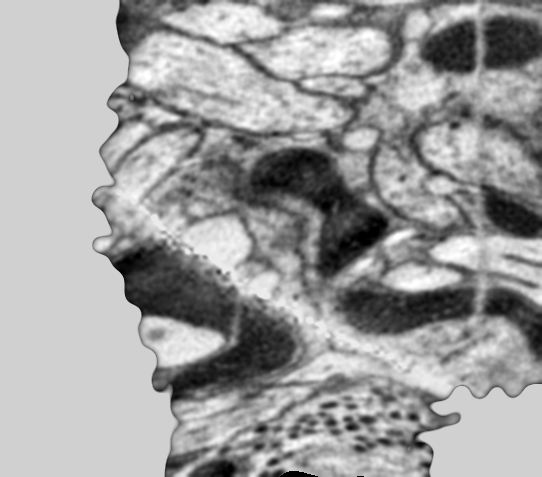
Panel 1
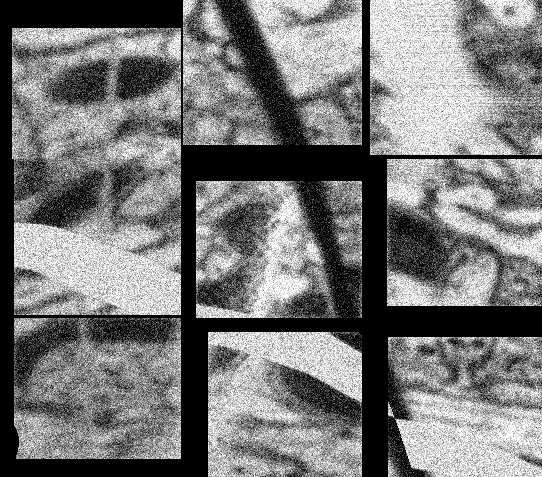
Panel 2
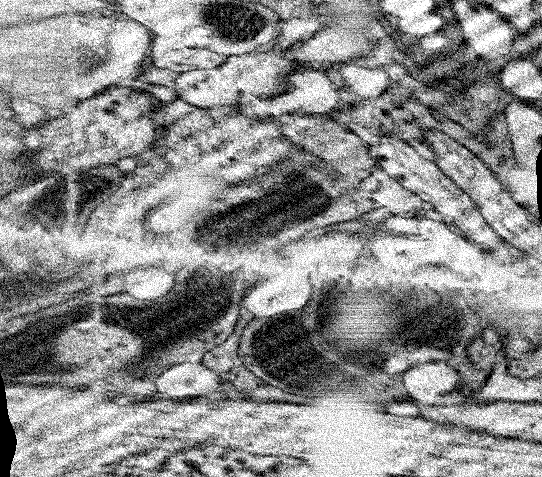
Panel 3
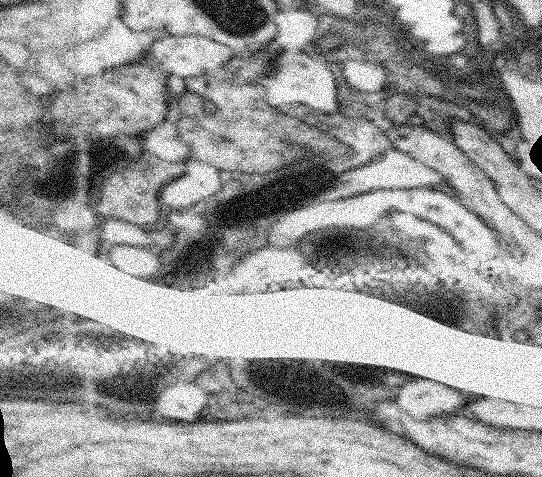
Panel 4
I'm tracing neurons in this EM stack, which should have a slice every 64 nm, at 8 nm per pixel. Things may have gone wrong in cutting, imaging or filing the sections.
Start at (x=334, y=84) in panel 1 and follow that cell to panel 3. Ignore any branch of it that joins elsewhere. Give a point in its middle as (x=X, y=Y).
(x=218, y=88)

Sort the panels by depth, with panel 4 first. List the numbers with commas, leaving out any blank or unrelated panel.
4, 3, 2, 1

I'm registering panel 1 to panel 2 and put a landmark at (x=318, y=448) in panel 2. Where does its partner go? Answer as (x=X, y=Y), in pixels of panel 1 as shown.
(x=275, y=400)

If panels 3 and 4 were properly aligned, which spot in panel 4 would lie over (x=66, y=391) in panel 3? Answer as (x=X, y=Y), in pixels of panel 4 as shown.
(x=60, y=406)

